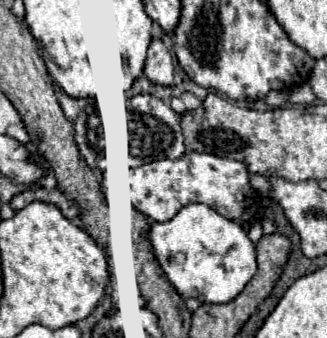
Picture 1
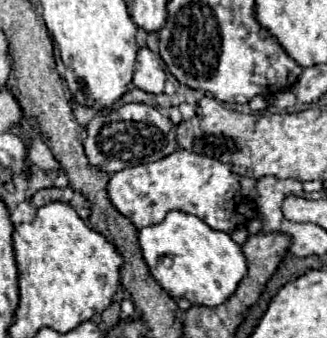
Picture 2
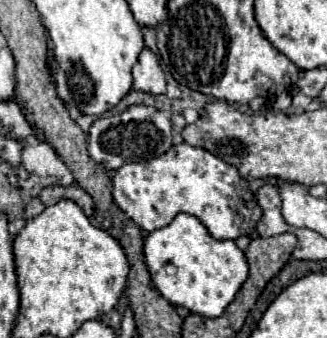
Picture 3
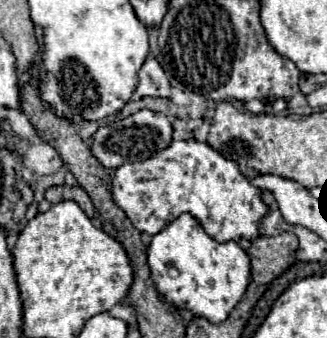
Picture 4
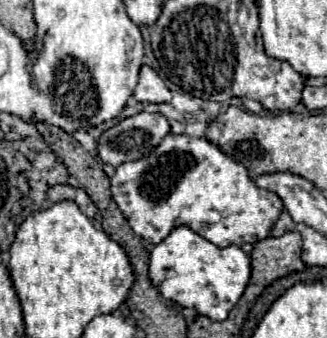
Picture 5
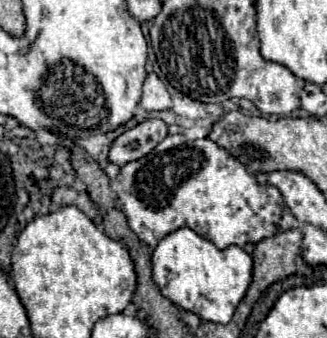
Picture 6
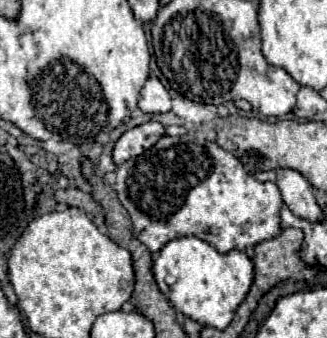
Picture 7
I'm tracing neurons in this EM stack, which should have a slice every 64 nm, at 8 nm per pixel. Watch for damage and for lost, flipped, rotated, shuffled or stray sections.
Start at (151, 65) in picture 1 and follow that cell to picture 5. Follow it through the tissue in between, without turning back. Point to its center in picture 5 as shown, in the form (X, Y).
(151, 90)

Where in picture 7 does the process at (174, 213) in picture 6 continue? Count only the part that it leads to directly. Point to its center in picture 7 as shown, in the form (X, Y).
(188, 187)

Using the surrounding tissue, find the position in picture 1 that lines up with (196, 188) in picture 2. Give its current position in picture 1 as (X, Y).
(214, 186)

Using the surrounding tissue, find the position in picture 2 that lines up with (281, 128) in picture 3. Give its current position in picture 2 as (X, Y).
(278, 129)

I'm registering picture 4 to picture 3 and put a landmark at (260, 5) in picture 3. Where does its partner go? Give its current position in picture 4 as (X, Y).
(265, 5)

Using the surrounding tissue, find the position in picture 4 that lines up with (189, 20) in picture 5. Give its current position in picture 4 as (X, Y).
(191, 16)

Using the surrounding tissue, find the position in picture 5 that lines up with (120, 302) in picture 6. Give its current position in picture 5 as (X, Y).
(116, 300)

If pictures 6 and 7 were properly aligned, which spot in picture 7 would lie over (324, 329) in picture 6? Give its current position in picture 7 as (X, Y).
(325, 329)

